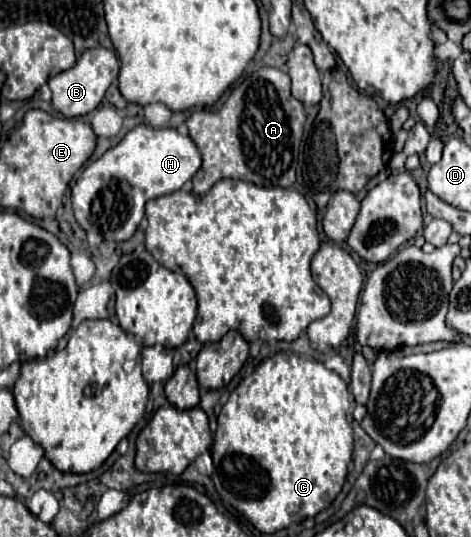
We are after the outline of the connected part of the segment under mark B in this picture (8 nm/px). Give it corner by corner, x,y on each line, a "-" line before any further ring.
104,47
84,51
84,55
76,61
76,65
72,69
62,71
48,81
48,87
52,91
54,109
58,113
62,113
64,117
80,117
80,115
94,111
100,105
100,101
104,99
106,89
118,77
118,71
120,71
120,61
114,51
108,51

